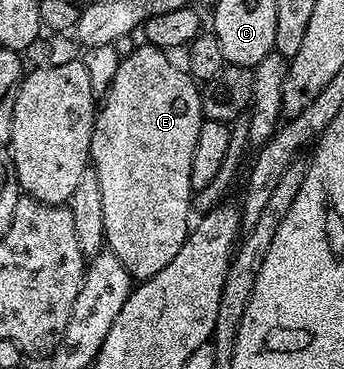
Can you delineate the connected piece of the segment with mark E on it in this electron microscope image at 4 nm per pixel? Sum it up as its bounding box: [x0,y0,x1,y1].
[90,43,204,279]

